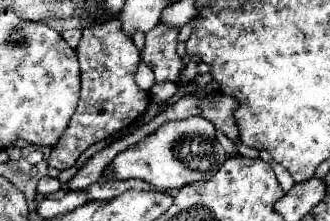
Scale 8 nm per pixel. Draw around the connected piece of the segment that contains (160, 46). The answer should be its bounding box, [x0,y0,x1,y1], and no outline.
[141,24,183,82]

